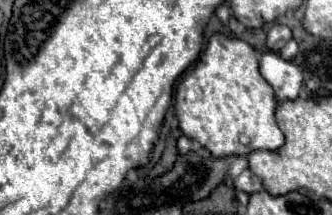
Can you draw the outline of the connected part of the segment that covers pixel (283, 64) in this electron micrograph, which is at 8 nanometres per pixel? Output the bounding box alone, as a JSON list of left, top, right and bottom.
[261,53,303,101]

